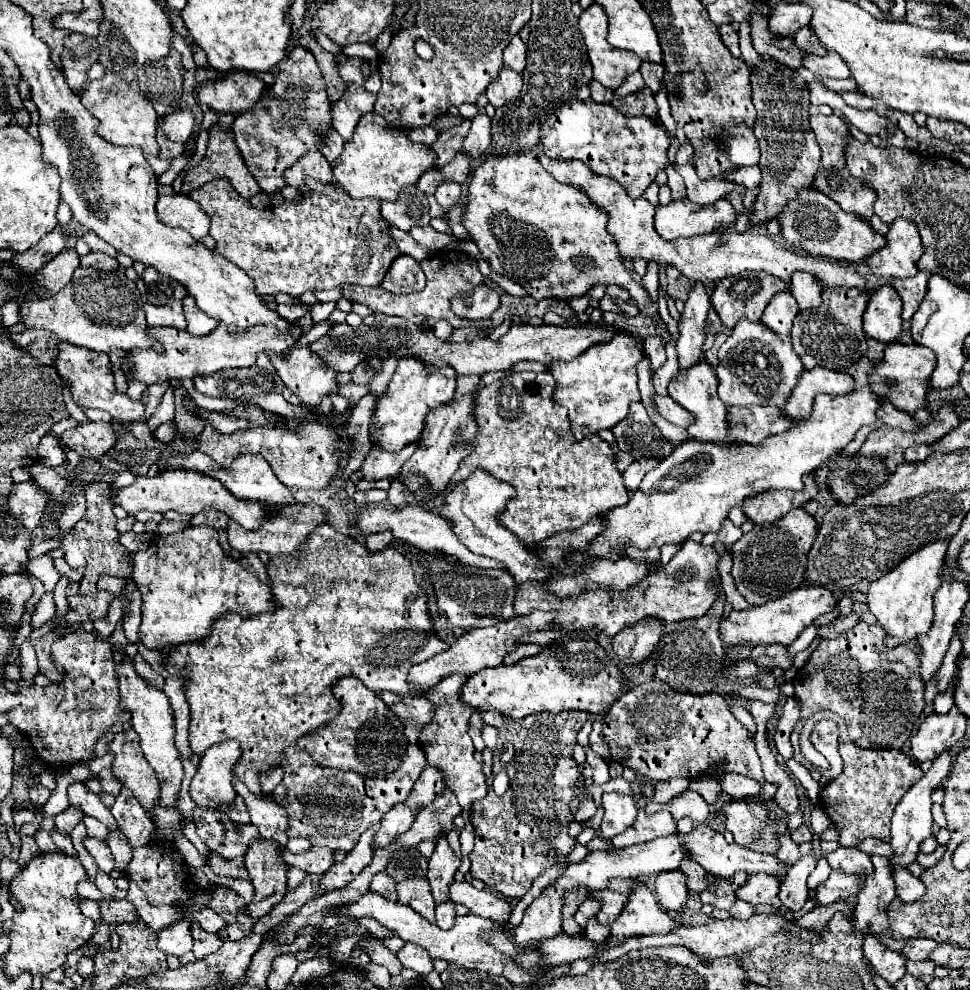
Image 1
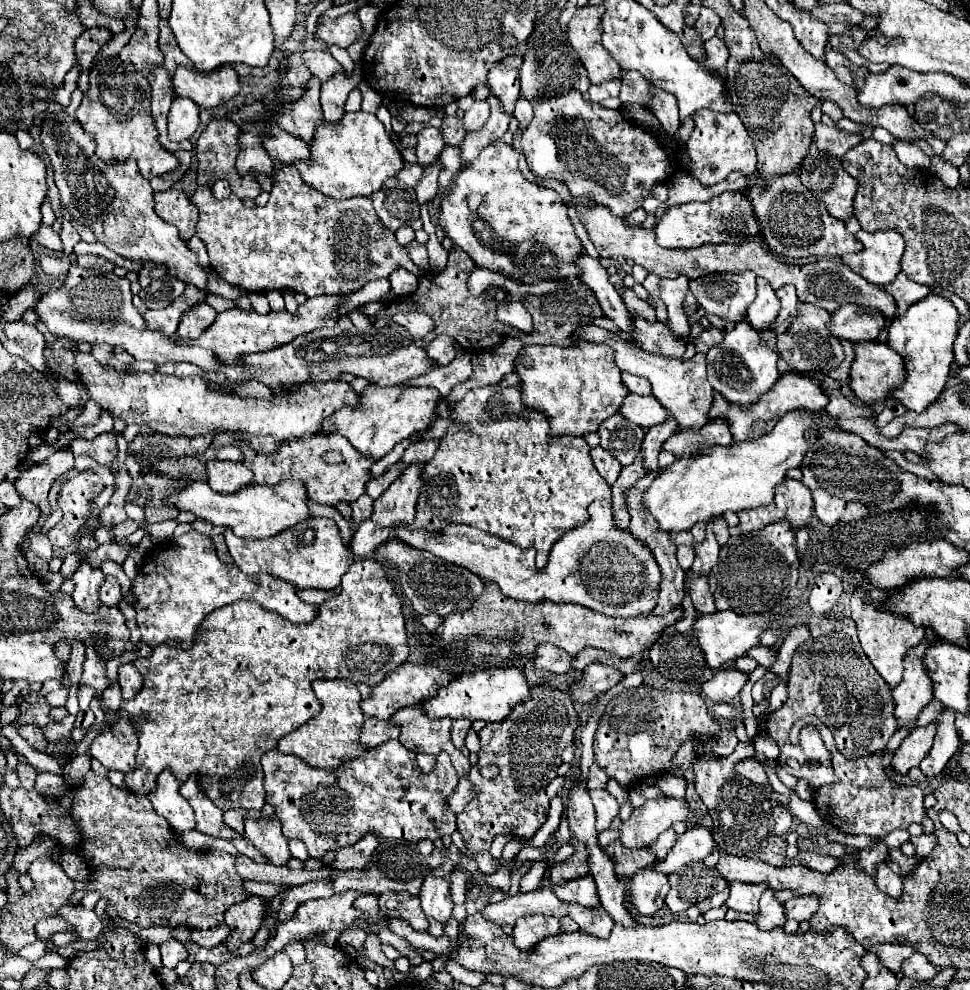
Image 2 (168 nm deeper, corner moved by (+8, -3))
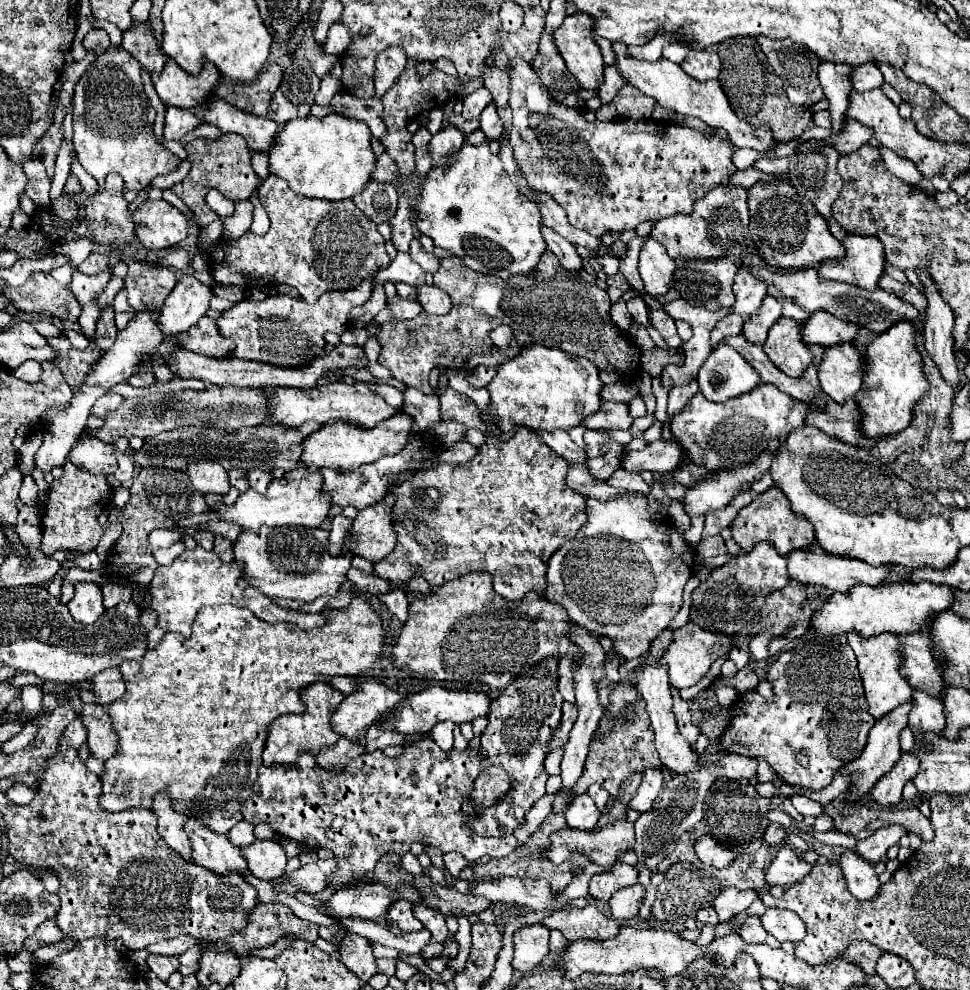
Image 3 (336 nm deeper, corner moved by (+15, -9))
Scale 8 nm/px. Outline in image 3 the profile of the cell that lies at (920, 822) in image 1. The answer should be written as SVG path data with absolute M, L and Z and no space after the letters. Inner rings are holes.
M914 690L912 694L912 710L908 714L908 726L914 734L918 732L936 732L940 734L944 728L944 706L938 696L924 694Z

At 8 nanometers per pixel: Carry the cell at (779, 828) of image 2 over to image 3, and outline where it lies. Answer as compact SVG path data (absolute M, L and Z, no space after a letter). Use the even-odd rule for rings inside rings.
M770 824L764 832L764 842L768 842L770 846L780 846L784 842L786 830L780 824Z

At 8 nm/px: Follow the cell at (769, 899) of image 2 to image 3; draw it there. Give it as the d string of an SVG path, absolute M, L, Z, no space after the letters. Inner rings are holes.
M748 916L746 922L742 924L742 928L738 930L738 934L742 936L744 942L752 942L752 944L766 942L766 936L768 936L768 932L762 928L760 918L756 918L756 916Z

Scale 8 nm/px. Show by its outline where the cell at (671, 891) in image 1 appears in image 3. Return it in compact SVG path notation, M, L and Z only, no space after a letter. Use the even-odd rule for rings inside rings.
M634 884L634 886L628 886L624 890L618 890L608 902L612 916L616 920L634 918L644 902L644 894L646 894L646 888L642 884Z

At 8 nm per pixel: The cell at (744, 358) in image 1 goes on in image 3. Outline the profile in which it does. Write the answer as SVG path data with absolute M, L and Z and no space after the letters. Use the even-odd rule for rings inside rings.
M718 344L698 372L698 384L704 398L726 402L746 394L760 384L758 372L728 344Z

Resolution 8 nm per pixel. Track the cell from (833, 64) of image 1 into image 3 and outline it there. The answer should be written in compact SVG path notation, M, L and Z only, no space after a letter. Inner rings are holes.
M868 62L864 66L856 66L854 72L852 72L854 90L868 92L868 90L874 90L874 88L880 88L882 84L884 84L884 76L874 62Z

